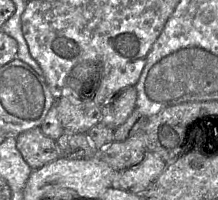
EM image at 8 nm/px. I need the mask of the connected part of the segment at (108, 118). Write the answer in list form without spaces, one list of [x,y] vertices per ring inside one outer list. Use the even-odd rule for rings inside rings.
[[[129,86],[110,98],[101,105],[100,123],[111,129],[116,129],[123,124],[130,114],[136,109],[137,90]]]

